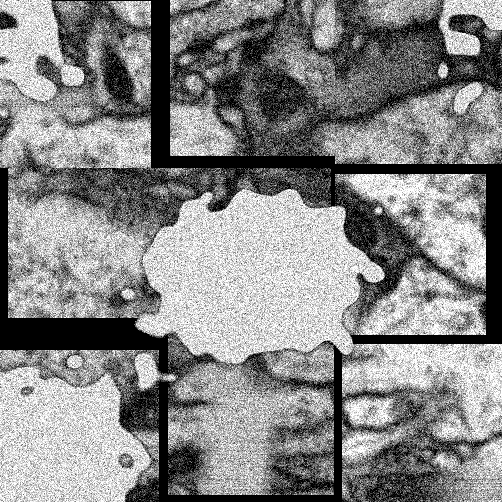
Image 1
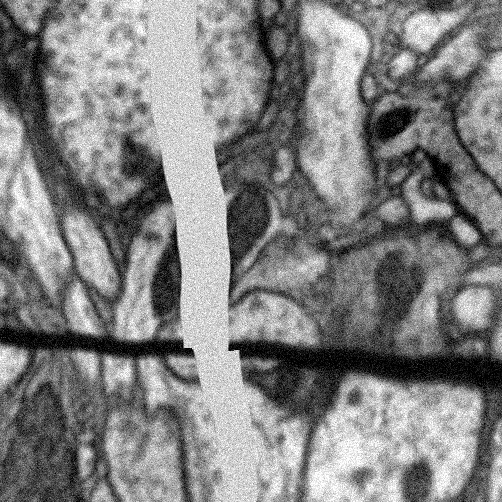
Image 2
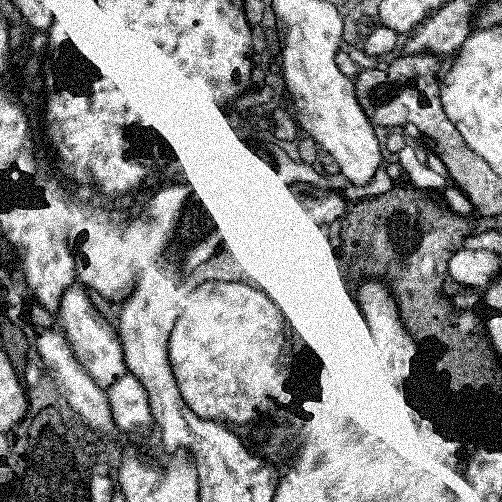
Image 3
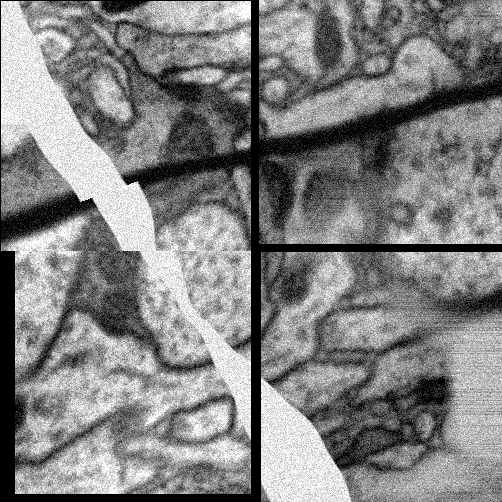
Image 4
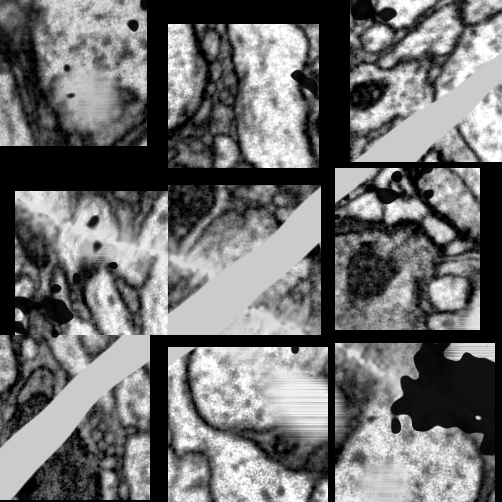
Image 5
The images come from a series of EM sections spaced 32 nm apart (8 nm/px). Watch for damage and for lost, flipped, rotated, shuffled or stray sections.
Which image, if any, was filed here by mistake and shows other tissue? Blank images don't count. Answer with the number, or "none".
none

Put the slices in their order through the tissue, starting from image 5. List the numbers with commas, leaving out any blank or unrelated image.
5, 2, 3, 1, 4

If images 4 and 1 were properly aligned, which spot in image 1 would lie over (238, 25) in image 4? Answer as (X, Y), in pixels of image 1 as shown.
(182, 10)

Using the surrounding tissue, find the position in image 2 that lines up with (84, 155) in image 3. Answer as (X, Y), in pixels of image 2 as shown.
(86, 164)

